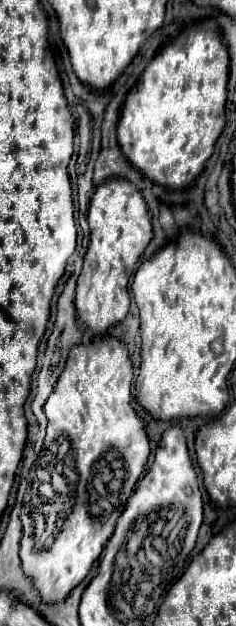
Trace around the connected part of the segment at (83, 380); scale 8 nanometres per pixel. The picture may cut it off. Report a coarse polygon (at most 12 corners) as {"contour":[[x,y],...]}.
{"contour":[[119,338],[77,344],[21,508],[45,602],[89,574],[147,466]]}

